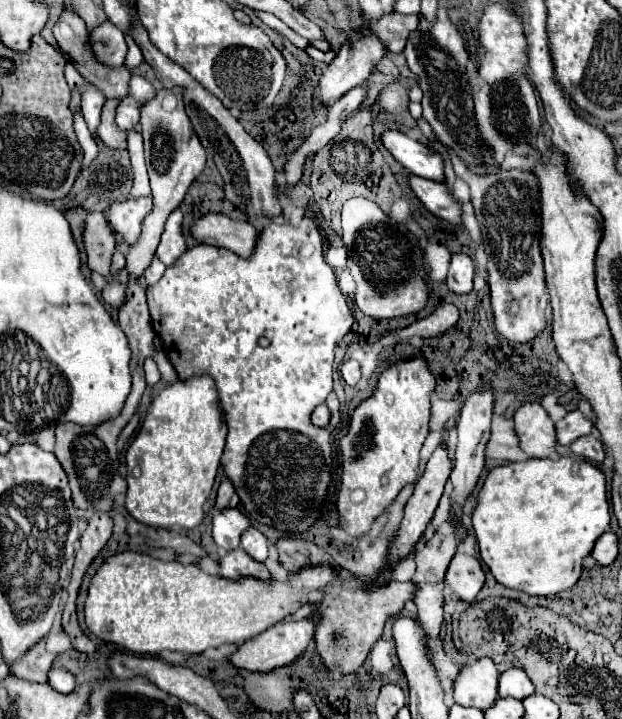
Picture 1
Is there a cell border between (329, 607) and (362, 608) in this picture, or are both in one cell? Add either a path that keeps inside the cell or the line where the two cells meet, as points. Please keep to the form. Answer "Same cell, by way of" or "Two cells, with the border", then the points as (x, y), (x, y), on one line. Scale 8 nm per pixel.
Same cell, by way of (348, 618)

